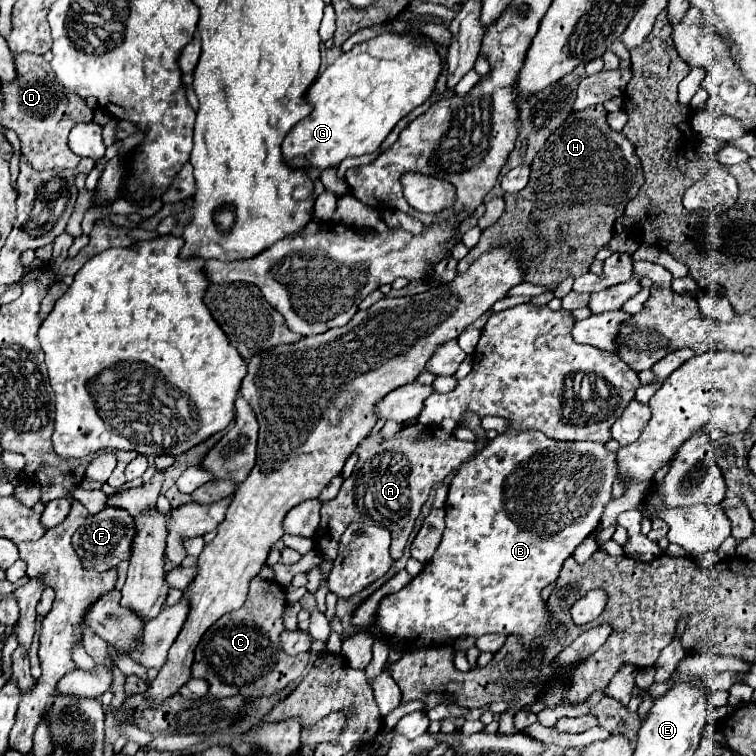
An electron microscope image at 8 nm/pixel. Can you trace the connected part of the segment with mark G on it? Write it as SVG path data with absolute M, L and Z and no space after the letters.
M385 33L361 45L355 45L349 53L335 59L307 89L305 101L313 105L309 117L299 121L285 137L281 151L283 159L291 169L315 169L325 171L337 167L347 157L367 155L379 149L391 129L411 109L427 101L435 89L435 81L441 71L441 59L431 45L417 45L409 35Z

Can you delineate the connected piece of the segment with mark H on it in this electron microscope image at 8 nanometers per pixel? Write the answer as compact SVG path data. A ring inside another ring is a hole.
M603 105L577 111L569 115L561 131L555 131L541 151L535 155L531 163L531 179L527 187L513 195L503 195L505 211L503 215L481 233L479 243L459 261L457 275L465 273L471 263L483 253L497 247L511 247L521 263L523 279L533 285L543 285L547 289L555 289L565 277L579 277L589 271L589 265L595 259L595 253L609 243L613 235L615 221L623 215L625 205L637 195L641 185L645 183L641 161L635 153L635 147L617 131L611 131L607 125L607 111Z

